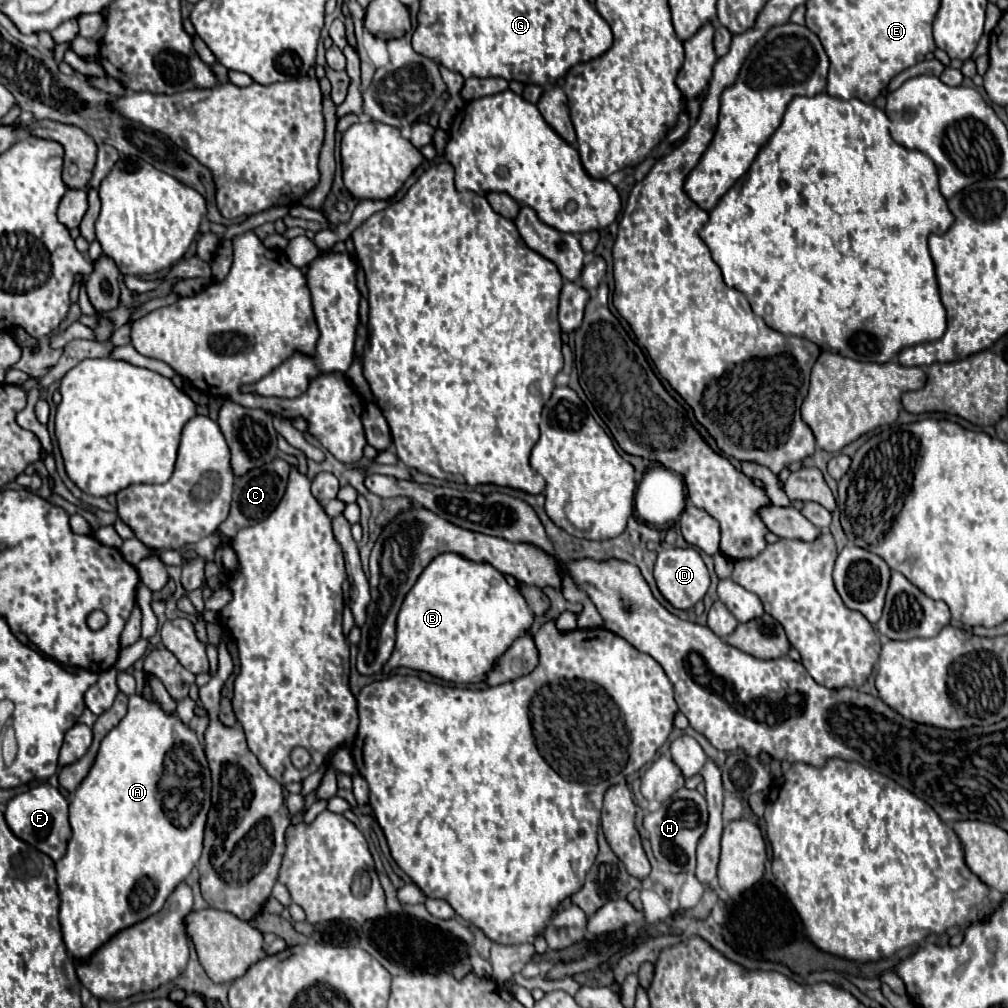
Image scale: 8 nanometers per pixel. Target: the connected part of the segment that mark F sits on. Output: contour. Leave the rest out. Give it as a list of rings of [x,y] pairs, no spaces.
[[[41,783],[25,793],[15,795],[9,799],[5,809],[5,819],[9,829],[19,835],[19,839],[27,841],[29,845],[37,847],[39,851],[47,853],[53,861],[57,861],[67,847],[67,841],[71,837],[71,827],[67,819],[67,801],[61,795],[61,791],[49,783]]]

